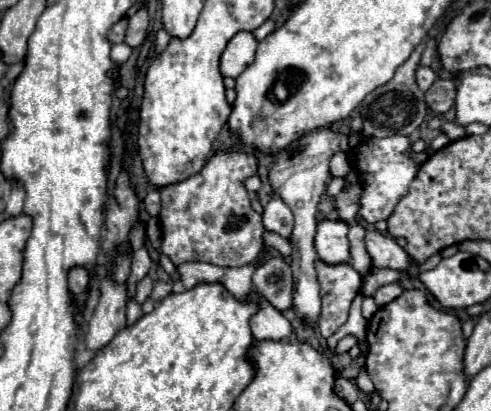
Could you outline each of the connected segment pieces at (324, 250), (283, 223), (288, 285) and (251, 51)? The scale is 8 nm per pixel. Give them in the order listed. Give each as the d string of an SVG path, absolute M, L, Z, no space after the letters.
M320 220L314 236L314 248L318 252L318 258L328 264L340 264L350 260L348 250L348 226L340 220Z
M274 196L268 202L268 206L264 208L262 216L264 216L264 228L268 232L274 232L288 240L288 236L292 234L292 228L294 228L294 216L292 216L290 208L280 198Z
M280 254L256 268L252 284L276 310L282 312L292 306L292 270Z
M238 32L226 46L220 58L220 72L222 76L236 78L248 64L252 64L254 54L256 54L258 40L254 38L252 32Z

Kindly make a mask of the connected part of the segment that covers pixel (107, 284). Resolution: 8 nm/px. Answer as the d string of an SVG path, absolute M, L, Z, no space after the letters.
M104 274L100 278L100 298L84 332L88 350L98 352L120 328L126 328L126 302L126 286L114 284L112 278Z

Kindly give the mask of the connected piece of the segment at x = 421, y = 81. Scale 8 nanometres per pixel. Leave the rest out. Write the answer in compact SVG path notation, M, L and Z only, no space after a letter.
M418 68L416 70L416 80L418 80L418 86L420 86L420 90L422 92L426 92L432 84L434 84L434 80L436 80L436 74L430 70L430 68Z

